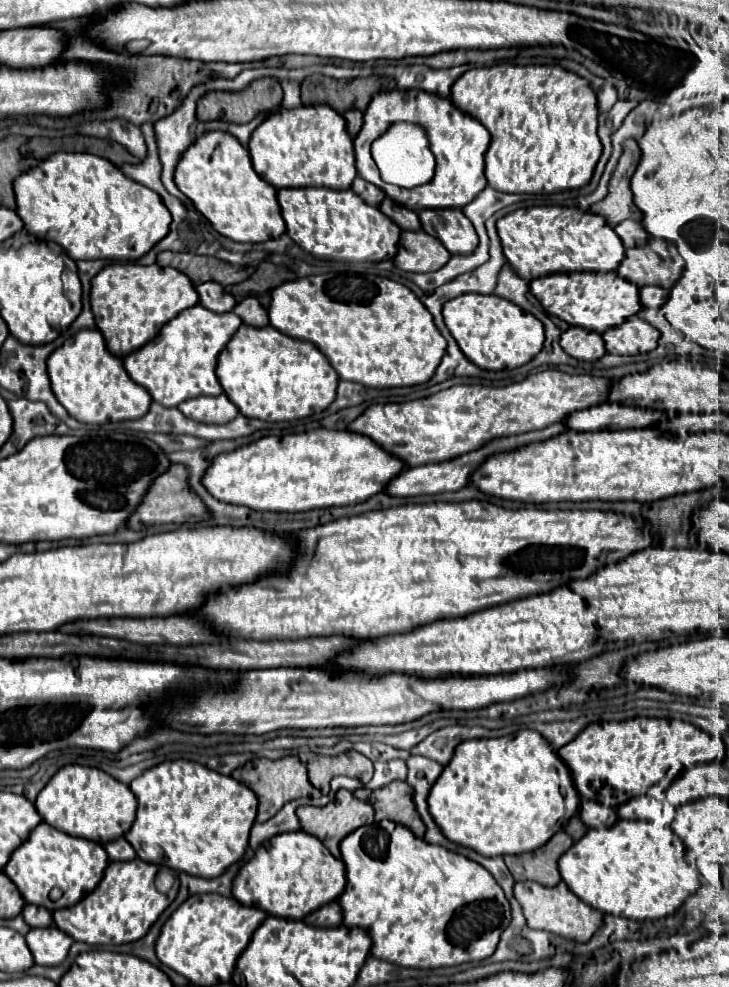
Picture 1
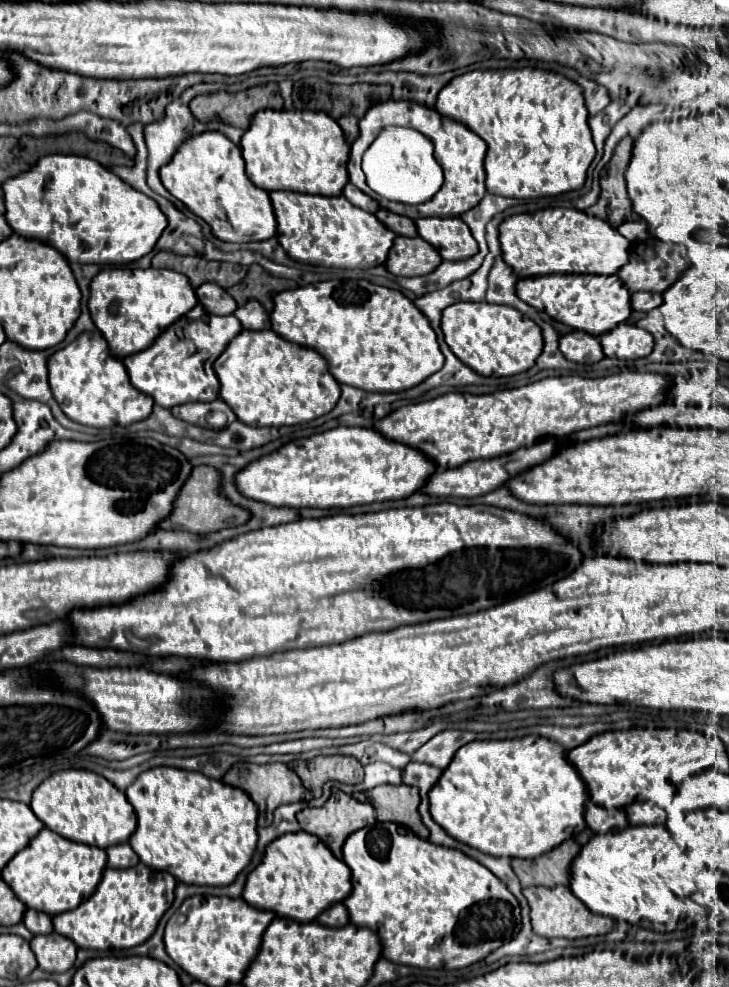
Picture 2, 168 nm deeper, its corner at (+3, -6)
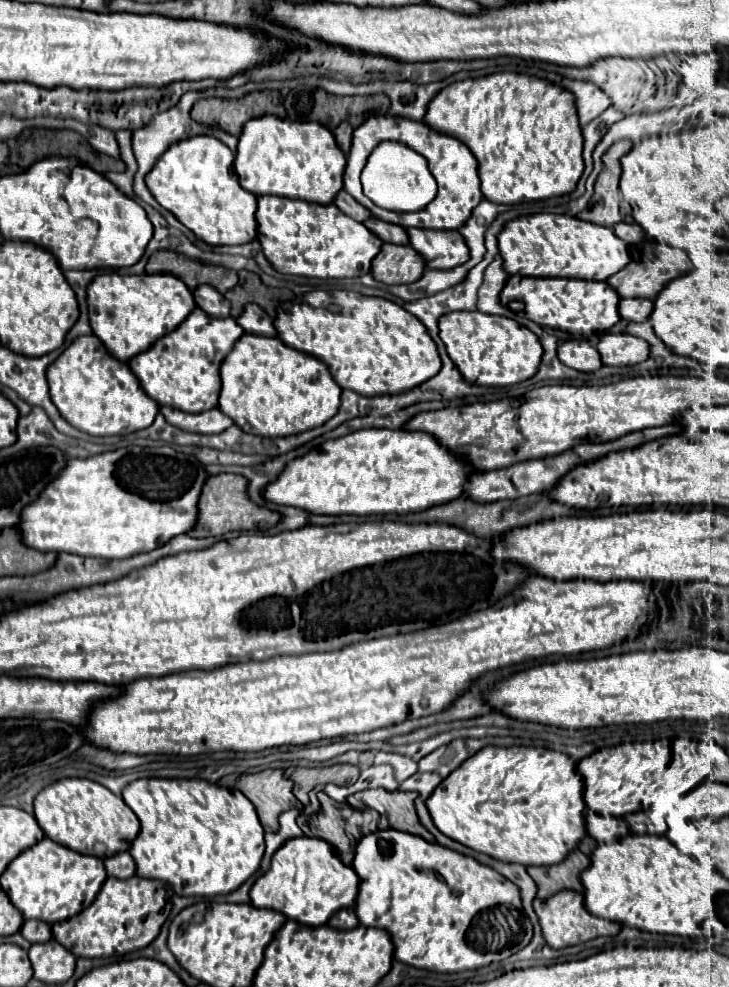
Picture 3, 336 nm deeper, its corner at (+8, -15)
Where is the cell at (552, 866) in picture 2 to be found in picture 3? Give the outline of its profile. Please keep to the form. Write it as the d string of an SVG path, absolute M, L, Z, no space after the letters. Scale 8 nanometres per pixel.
M575 850L561 864L553 864L549 868L531 866L531 868L527 868L527 872L539 888L537 898L547 900L549 896L553 896L565 888L575 890L575 892L583 892L583 884L581 884L579 876L583 870L589 868L589 864L591 864L591 858L587 854L583 854L581 850Z

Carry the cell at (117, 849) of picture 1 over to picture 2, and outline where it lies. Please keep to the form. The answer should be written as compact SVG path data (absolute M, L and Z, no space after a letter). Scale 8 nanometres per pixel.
M118 843L114 847L108 847L106 855L108 855L108 867L112 869L128 869L140 861L128 843Z

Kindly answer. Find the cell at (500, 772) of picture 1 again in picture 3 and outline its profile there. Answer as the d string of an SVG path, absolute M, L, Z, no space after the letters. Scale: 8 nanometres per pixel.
M485 746L477 756L465 760L457 772L451 772L441 782L441 788L435 788L427 800L427 808L435 826L445 836L497 860L525 866L559 864L587 834L583 820L583 778L577 772L577 760L547 748Z

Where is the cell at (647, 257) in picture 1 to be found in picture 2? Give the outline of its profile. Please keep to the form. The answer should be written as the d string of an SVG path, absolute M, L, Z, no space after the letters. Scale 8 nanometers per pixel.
M648 239L640 249L632 251L630 261L618 271L618 277L626 285L630 293L636 291L650 291L650 293L664 293L676 279L682 275L682 271L688 267L688 255L686 247L674 245L674 243L662 243L658 239Z

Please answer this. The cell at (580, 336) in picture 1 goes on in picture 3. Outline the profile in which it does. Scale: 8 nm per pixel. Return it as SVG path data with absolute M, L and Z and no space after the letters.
M567 340L559 346L559 360L569 368L581 372L593 372L603 366L599 352L587 340Z

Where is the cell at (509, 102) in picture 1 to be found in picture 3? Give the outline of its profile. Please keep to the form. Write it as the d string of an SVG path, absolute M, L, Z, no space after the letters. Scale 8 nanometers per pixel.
M499 72L445 86L427 106L425 124L461 140L479 162L481 192L495 204L569 194L583 174L583 136L573 94L553 82Z

